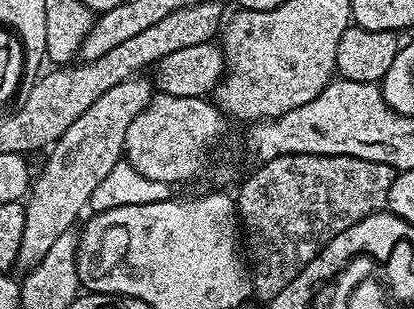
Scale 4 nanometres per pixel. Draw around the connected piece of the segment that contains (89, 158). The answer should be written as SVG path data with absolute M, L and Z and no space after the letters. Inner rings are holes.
M136 81L120 82L109 89L49 147L46 155L50 155L42 171L39 174L37 171L24 202L24 236L20 239L16 263L19 271L29 272L36 268L40 260L44 260L48 248L52 248L60 236L71 233L73 226L70 225L78 217L83 217L82 209L90 206L90 197L96 184L100 184L100 180L112 172L115 164L123 161L128 124L136 120L138 113L150 103L152 97L151 83Z

